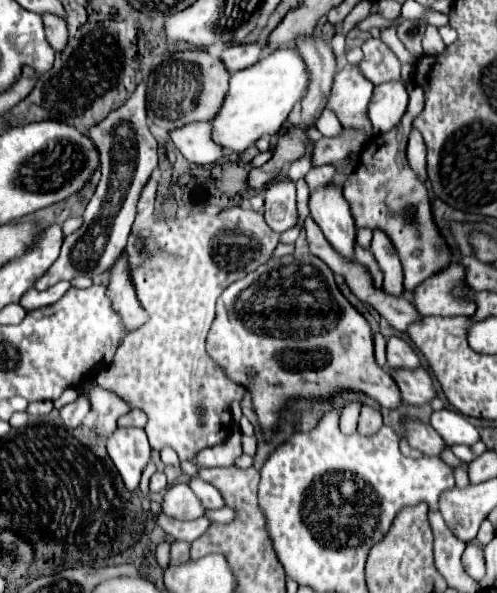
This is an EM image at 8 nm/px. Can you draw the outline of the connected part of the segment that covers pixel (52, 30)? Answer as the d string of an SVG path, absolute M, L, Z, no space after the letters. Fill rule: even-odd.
M42 16L44 20L44 28L46 28L46 38L48 38L48 44L56 50L56 52L62 52L68 44L68 28L66 28L66 22L58 16Z

